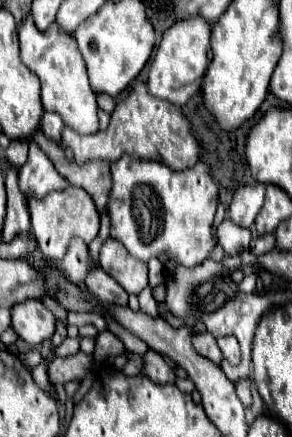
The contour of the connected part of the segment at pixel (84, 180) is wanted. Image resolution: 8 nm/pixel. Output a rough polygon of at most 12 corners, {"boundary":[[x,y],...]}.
{"boundary":[[41,127],[31,139],[71,185],[85,189],[107,213],[109,163],[71,165]]}

